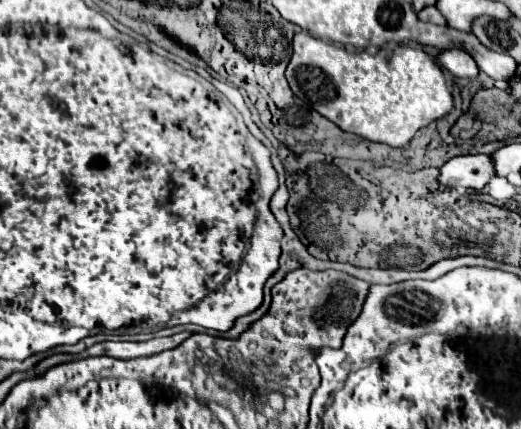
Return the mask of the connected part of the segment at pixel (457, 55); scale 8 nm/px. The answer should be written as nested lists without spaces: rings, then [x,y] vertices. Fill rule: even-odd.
[[[448,49],[448,51],[444,51],[444,53],[438,55],[438,63],[440,63],[442,67],[446,67],[454,77],[472,79],[472,77],[478,75],[476,61],[474,61],[466,51]]]

